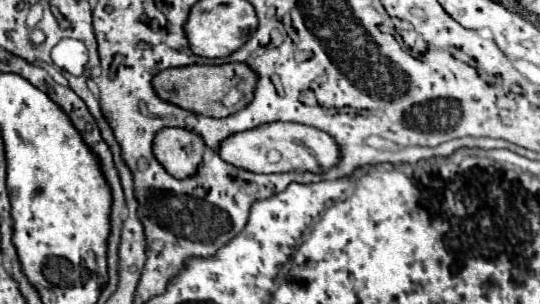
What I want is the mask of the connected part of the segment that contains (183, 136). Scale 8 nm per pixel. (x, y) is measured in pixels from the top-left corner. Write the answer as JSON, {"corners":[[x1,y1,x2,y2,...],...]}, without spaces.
{"corners":[[165,127,153,141,155,157,175,179,197,175,205,151,207,145,201,135,181,127]]}

